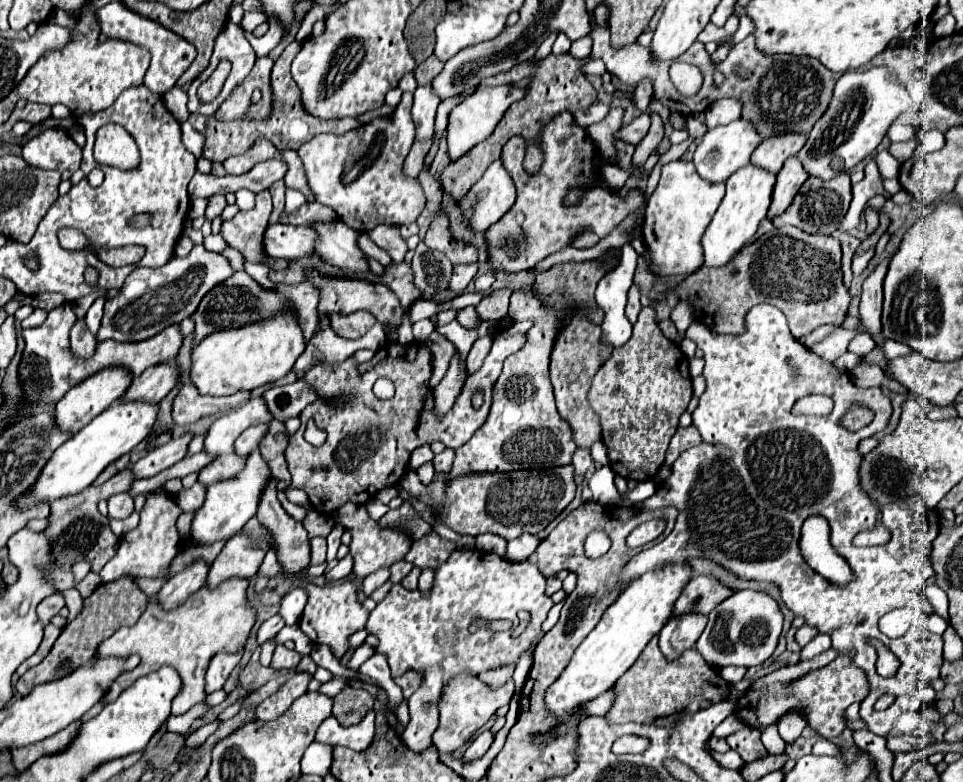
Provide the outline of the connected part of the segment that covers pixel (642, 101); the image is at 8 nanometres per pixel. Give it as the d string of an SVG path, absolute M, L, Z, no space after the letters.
M649 81L641 83L641 87L635 89L635 107L637 107L639 113L647 111L647 105L651 103L651 97L653 97L653 93L651 93L651 83Z

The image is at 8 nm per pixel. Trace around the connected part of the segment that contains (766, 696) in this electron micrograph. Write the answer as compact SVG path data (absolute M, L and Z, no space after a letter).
M837 657L827 667L817 669L791 685L773 685L767 691L747 691L745 695L739 697L735 715L741 717L749 727L763 729L769 723L777 723L777 719L783 713L787 713L795 707L803 707L809 725L821 737L831 739L831 737L841 735L843 729L847 727L845 709L855 701L863 701L867 691L869 691L869 685L867 685L867 677L863 675L863 671L853 667L853 663L849 663L849 659Z

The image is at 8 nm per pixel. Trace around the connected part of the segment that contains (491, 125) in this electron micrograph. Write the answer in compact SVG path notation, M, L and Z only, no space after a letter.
M497 85L497 87L489 87L485 93L473 93L471 97L467 97L461 105L457 105L451 115L449 115L449 125L447 125L447 153L451 161L457 161L459 157L463 157L471 147L475 147L477 143L485 141L497 127L497 123L503 117L503 111L523 99L527 93L527 87L515 87L515 85Z

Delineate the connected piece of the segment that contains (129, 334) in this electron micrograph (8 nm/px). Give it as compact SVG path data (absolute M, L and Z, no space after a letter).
M195 245L187 257L173 257L163 267L141 267L137 265L129 277L125 279L121 291L105 303L105 315L101 323L101 331L97 333L97 341L113 339L113 341L143 341L149 339L163 329L181 323L189 317L201 297L213 289L217 283L225 281L233 275L233 267L227 257L221 253L207 251L203 245Z

